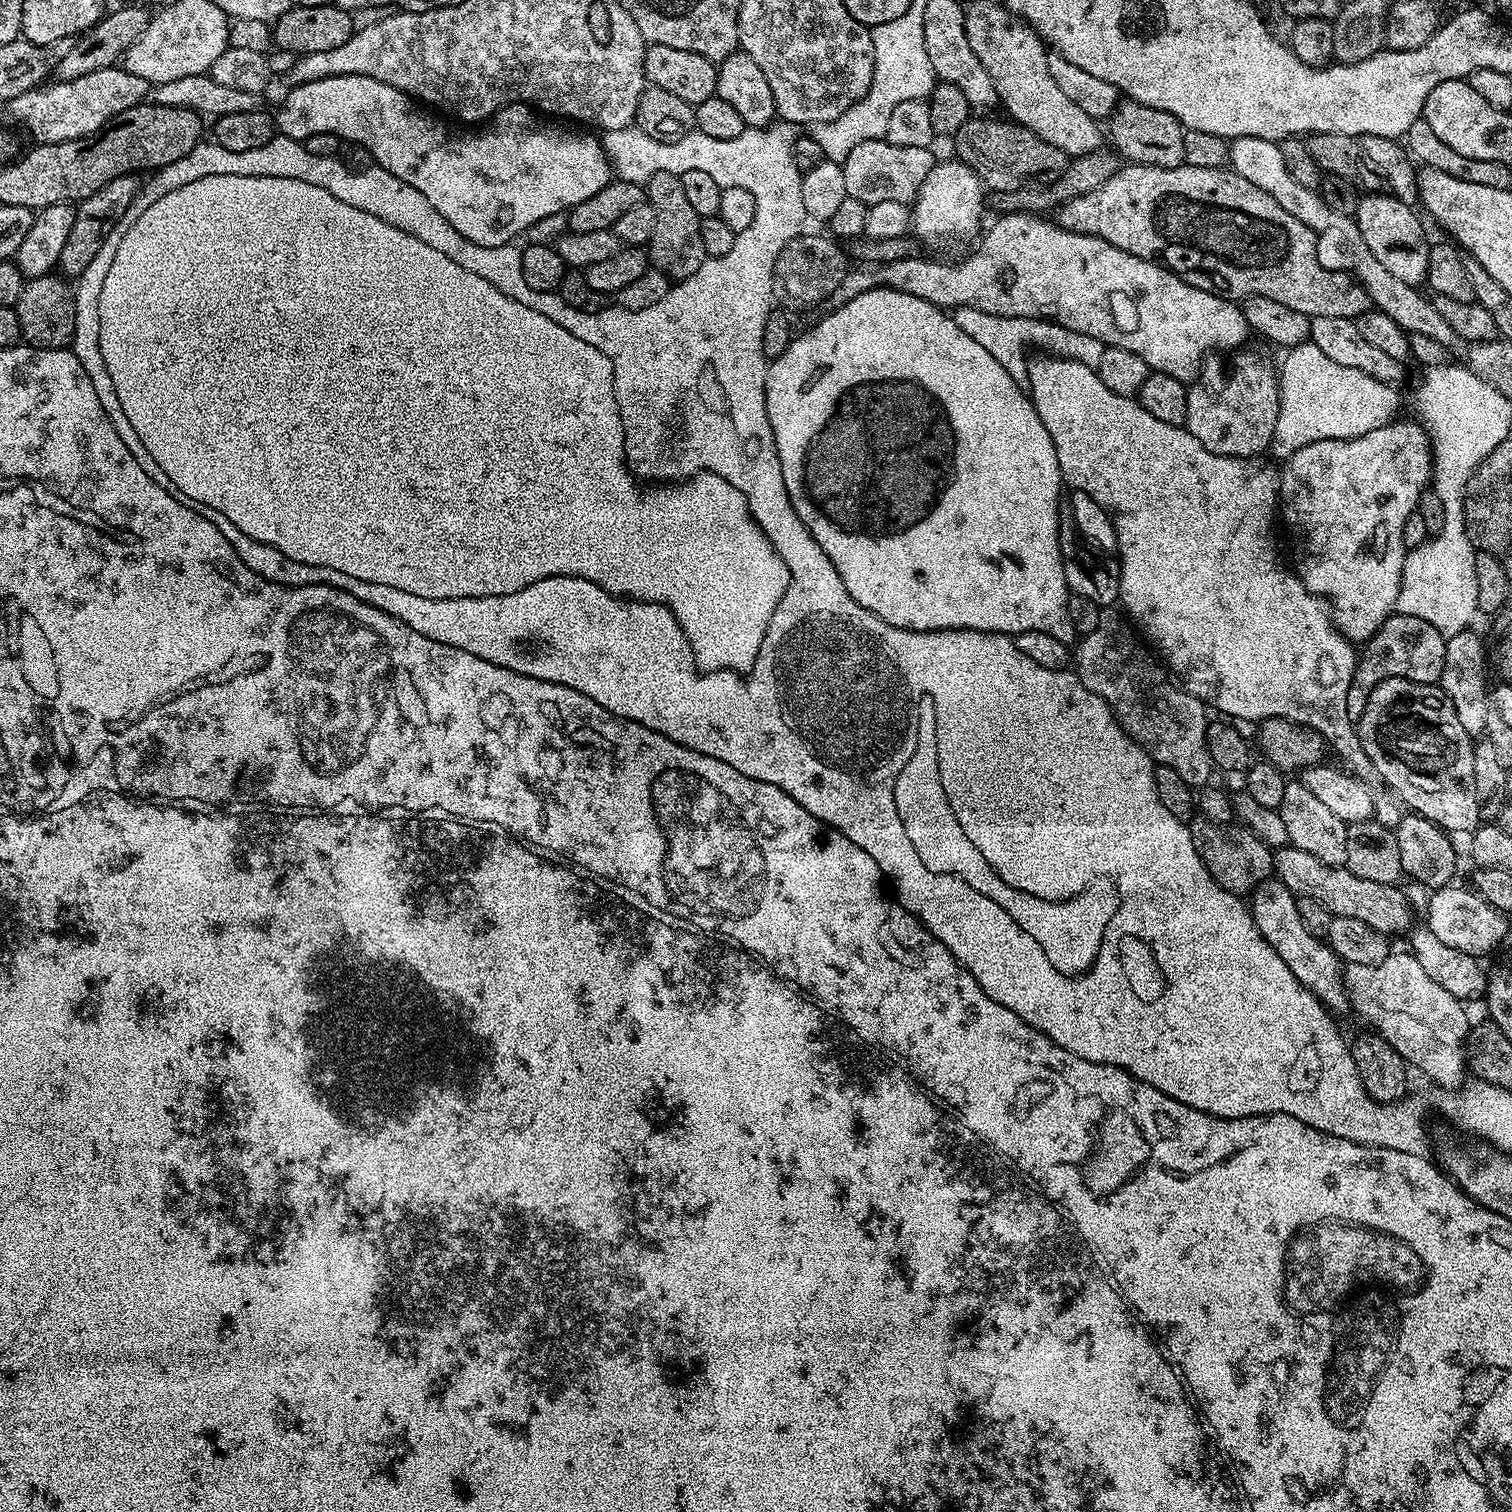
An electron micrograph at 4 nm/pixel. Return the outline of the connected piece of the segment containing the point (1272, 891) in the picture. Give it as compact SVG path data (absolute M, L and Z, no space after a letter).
M1275 878L1263 880L1260 885L1253 888L1250 893L1250 911L1262 938L1274 946L1278 958L1290 966L1290 972L1294 974L1306 990L1310 990L1318 997L1324 1007L1333 1014L1348 1012L1348 991L1344 985L1344 968L1342 961L1321 937L1310 934L1306 926L1298 918L1298 906L1296 893Z

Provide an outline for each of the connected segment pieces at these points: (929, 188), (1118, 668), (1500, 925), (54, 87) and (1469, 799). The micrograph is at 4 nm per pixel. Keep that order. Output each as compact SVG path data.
M959 158L951 159L941 159L933 166L926 182L922 182L922 190L911 205L910 228L913 233L916 231L917 241L920 239L924 242L944 242L951 236L968 236L971 232L981 231L980 219L983 218L984 212L986 213L986 189L974 174L974 170L970 170L970 166L963 164Z
M1116 616L1101 619L1090 634L1079 637L1074 648L1077 678L1086 690L1098 694L1112 707L1120 727L1128 733L1128 739L1145 748L1156 764L1170 766L1170 770L1182 774L1190 785L1207 785L1214 765L1210 750L1206 750L1210 716L1204 701L1191 696L1177 683L1169 669L1151 651L1148 653L1144 649L1145 641L1121 620Z
M1456 887L1437 888L1429 895L1426 925L1447 946L1477 958L1484 958L1487 952L1494 951L1503 942L1504 935L1508 932L1509 917L1490 906L1471 887Z
M113 66L94 70L94 74L82 74L82 78L56 80L47 86L31 88L26 94L18 94L18 98L10 101L6 112L14 123L21 124L33 136L36 144L57 144L94 134L103 124L122 114L122 110L130 110L135 104L145 103L149 96L150 85L146 78L138 78L138 74L130 74L122 66Z
M1386 678L1378 682L1366 702L1366 710L1362 710L1358 718L1358 731L1370 762L1374 762L1377 777L1393 788L1389 789L1405 809L1417 816L1425 816L1449 834L1471 834L1480 827L1482 817L1474 790L1474 740L1462 730L1462 722L1458 722L1450 698L1446 698L1440 687L1406 678Z

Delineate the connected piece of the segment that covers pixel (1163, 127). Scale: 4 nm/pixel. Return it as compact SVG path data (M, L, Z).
M1127 98L1121 99L1106 121L1107 139L1108 136L1112 139L1111 147L1125 161L1159 168L1176 168L1184 163L1182 138L1185 131L1184 125L1174 118L1174 114L1166 114L1166 110L1154 110L1154 106Z

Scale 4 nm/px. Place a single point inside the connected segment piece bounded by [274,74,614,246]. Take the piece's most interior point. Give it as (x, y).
(491, 185)

